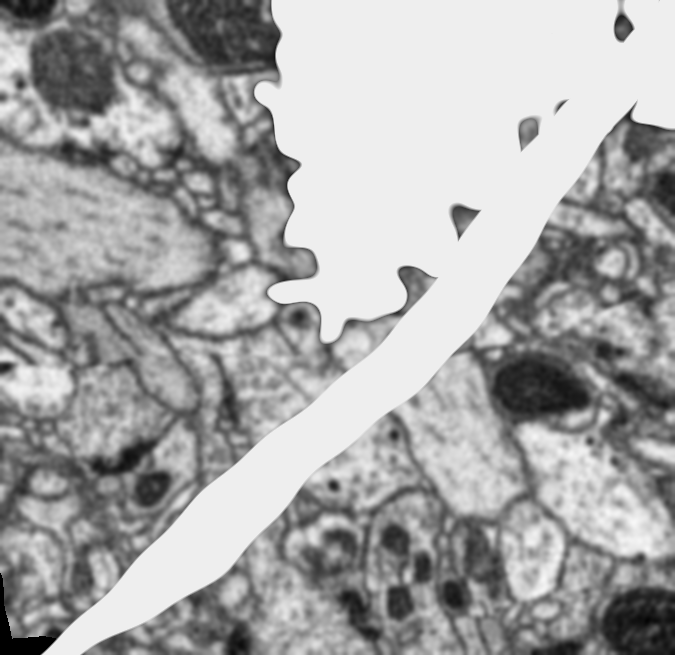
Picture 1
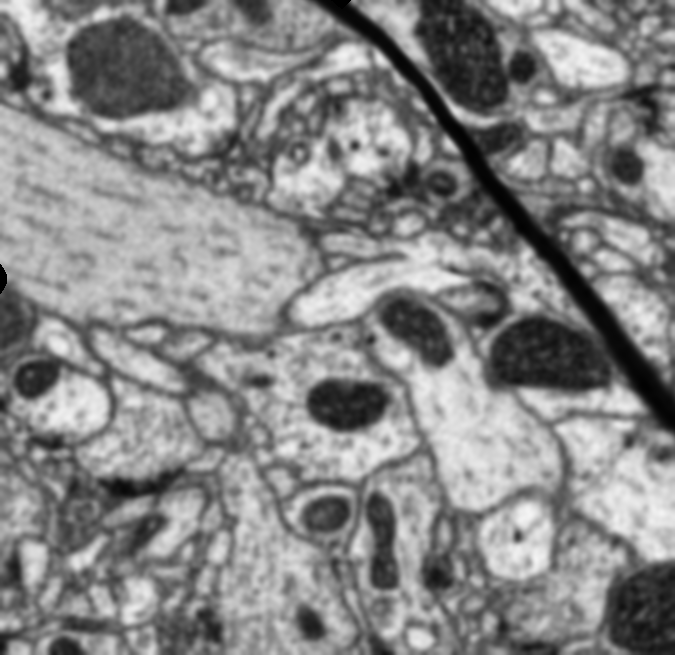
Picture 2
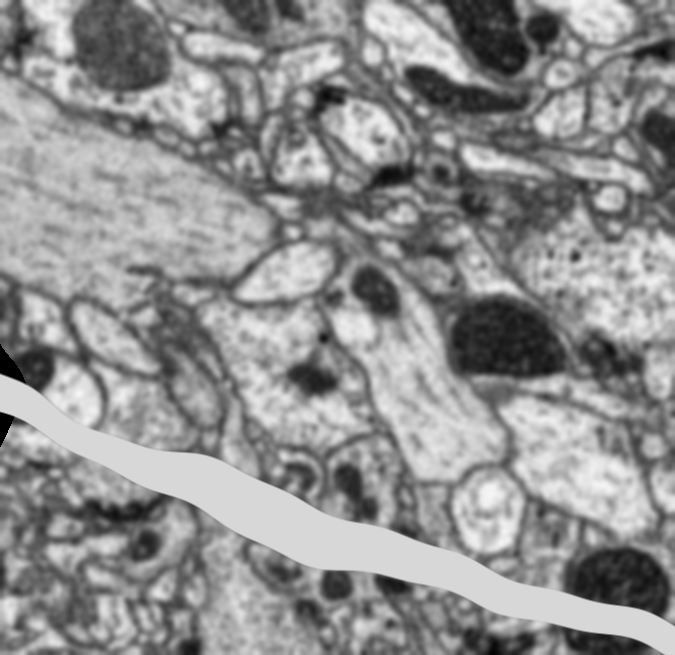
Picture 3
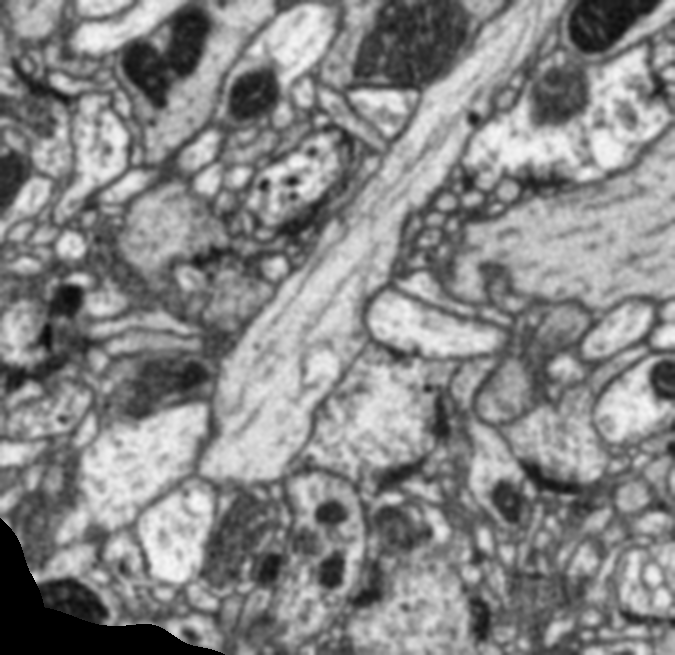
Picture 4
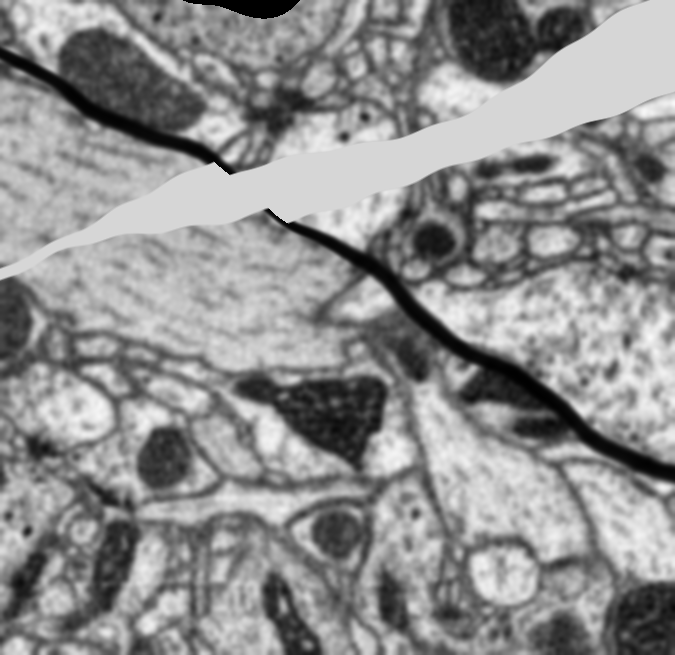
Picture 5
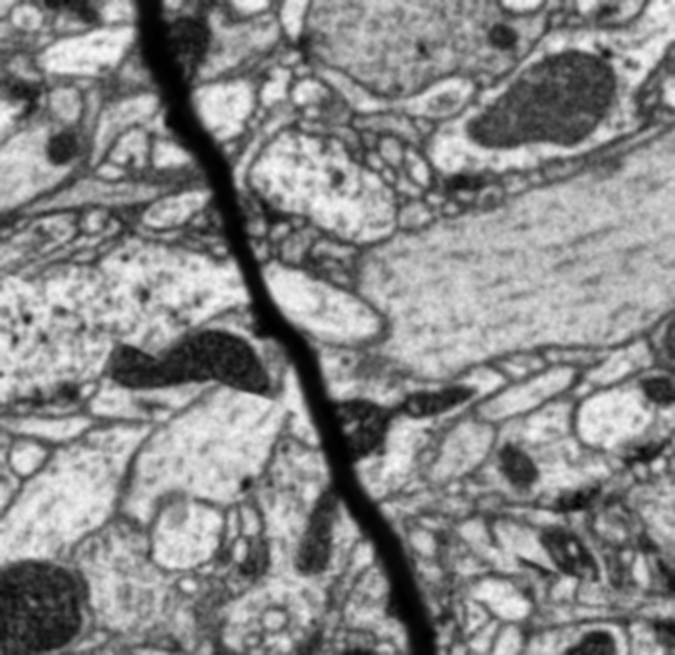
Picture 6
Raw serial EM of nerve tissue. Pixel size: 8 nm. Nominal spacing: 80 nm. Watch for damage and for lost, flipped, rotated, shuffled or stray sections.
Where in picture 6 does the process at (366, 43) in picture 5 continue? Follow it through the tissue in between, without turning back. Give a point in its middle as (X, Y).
(272, 91)

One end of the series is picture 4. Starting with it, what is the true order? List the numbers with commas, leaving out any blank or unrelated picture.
4, 1, 3, 2, 6, 5

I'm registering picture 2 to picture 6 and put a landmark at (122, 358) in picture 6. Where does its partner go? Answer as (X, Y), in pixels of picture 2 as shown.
(596, 357)

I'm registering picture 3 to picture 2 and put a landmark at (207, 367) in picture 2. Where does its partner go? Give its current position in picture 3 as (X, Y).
(183, 329)

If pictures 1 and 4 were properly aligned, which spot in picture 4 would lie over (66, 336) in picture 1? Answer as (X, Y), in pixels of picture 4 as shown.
(566, 358)

